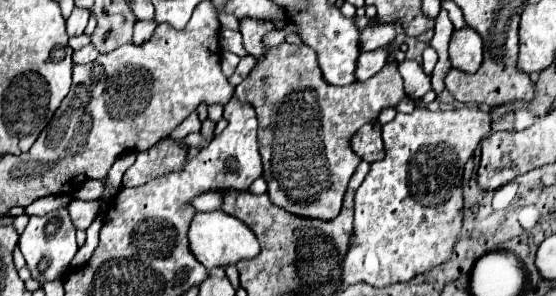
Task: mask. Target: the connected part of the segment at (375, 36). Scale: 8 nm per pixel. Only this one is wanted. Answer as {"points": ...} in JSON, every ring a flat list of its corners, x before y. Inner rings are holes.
{"points":[[389,24,367,28,361,32,361,48,363,50,377,50,377,48,393,42,393,38,395,38,395,30]]}

